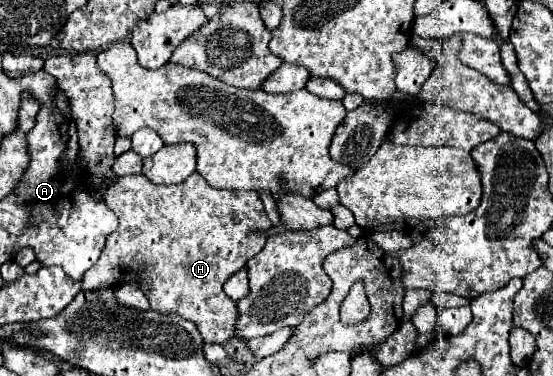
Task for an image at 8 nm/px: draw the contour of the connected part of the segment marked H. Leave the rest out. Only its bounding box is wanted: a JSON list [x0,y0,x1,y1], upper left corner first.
[82,172,272,344]

